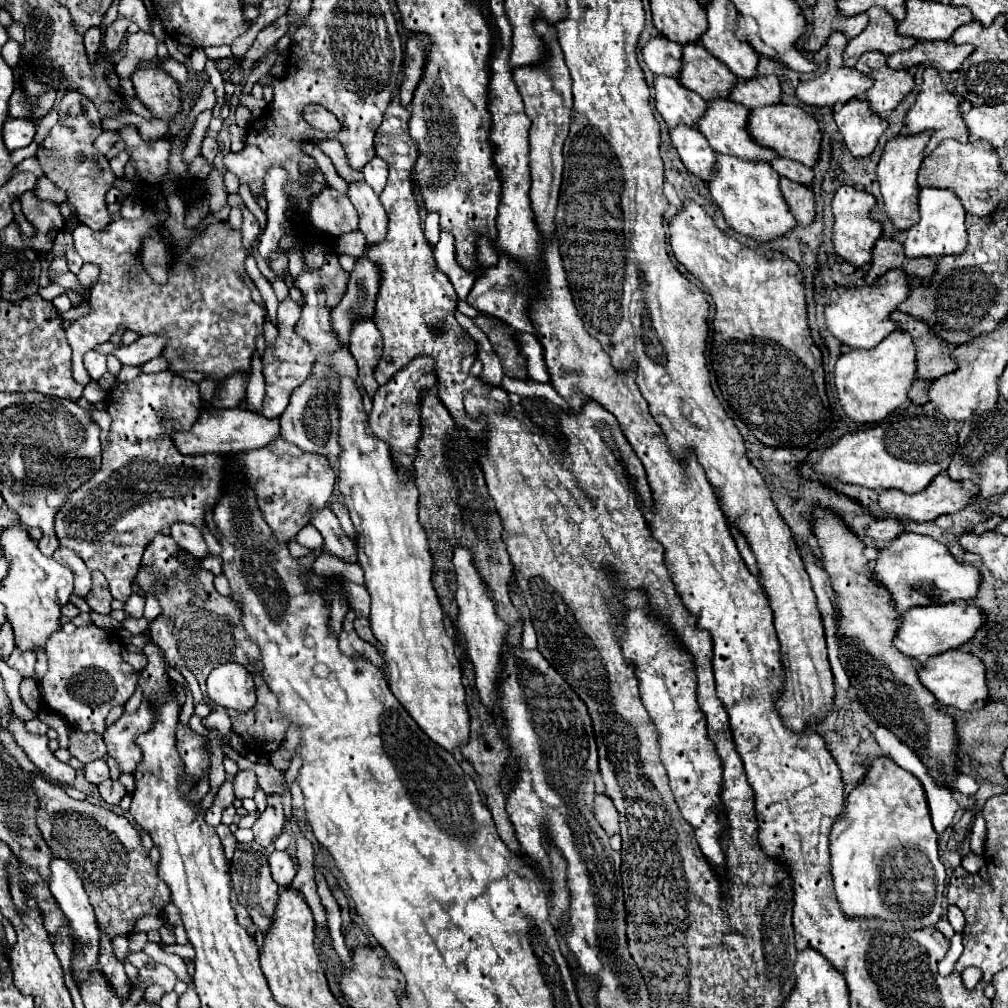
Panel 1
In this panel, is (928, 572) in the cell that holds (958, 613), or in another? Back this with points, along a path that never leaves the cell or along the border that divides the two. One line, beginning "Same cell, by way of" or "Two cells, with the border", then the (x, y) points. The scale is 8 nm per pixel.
Two cells, with the border (900, 613), (904, 612), (905, 610), (910, 610), (911, 608), (916, 607), (952, 604), (958, 602), (970, 602)

